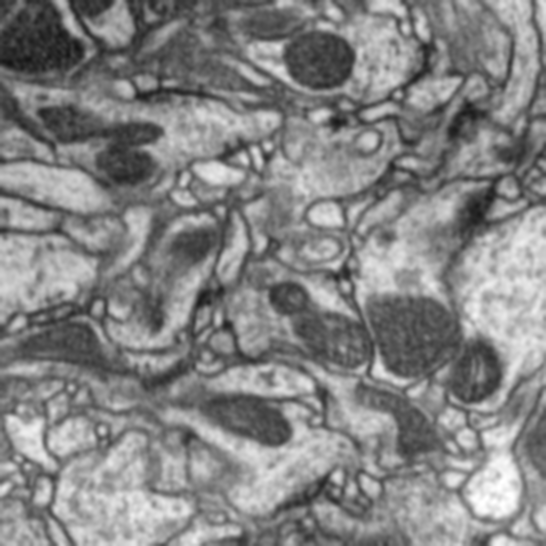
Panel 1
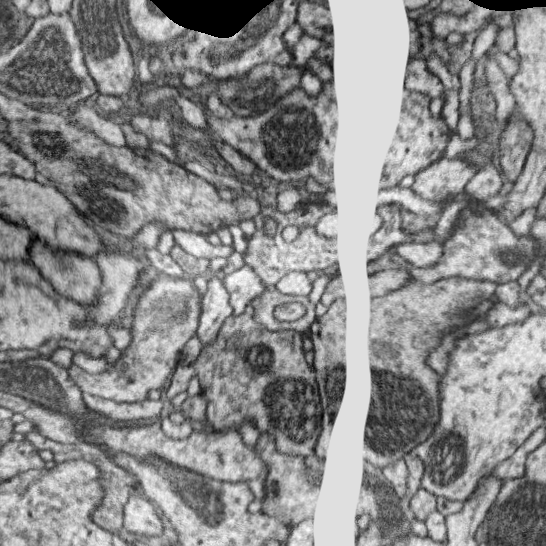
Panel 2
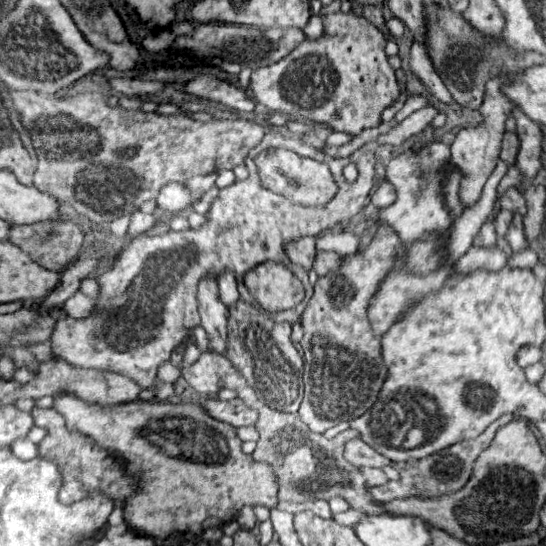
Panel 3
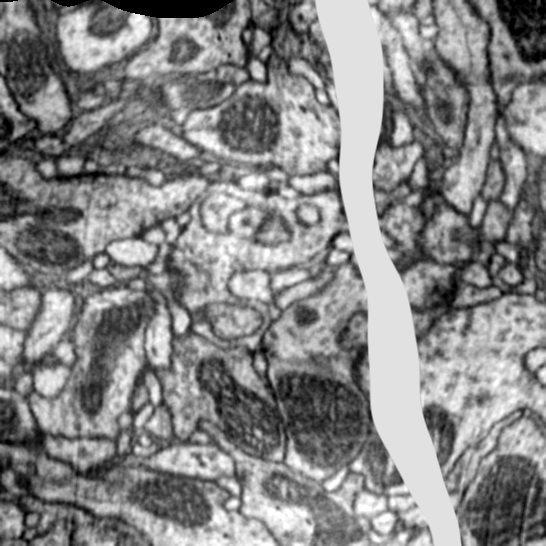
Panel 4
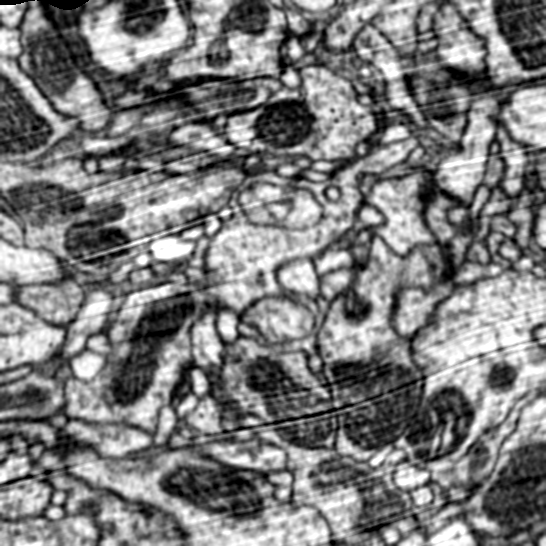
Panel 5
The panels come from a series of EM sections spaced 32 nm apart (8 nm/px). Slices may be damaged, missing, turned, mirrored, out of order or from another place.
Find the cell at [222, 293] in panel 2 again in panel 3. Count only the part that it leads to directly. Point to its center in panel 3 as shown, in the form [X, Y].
[214, 314]

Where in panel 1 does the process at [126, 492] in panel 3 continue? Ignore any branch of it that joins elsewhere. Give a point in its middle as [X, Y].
[169, 448]

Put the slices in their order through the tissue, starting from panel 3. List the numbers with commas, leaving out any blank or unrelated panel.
3, 5, 4, 1, 2

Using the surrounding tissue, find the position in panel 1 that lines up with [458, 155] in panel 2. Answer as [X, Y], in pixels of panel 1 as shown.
[440, 67]

